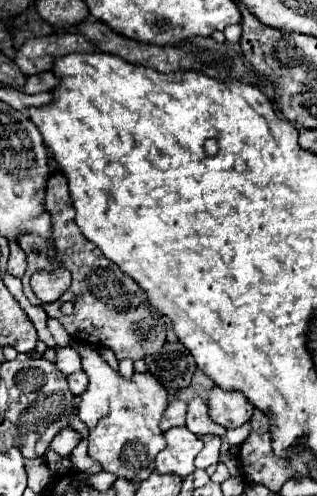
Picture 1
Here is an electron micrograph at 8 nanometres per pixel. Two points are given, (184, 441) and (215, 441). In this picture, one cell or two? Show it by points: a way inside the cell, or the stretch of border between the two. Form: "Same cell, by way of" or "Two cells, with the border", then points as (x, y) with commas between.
Two cells, with the border (195, 469), (196, 456), (202, 451), (203, 448), (203, 442), (200, 436)

